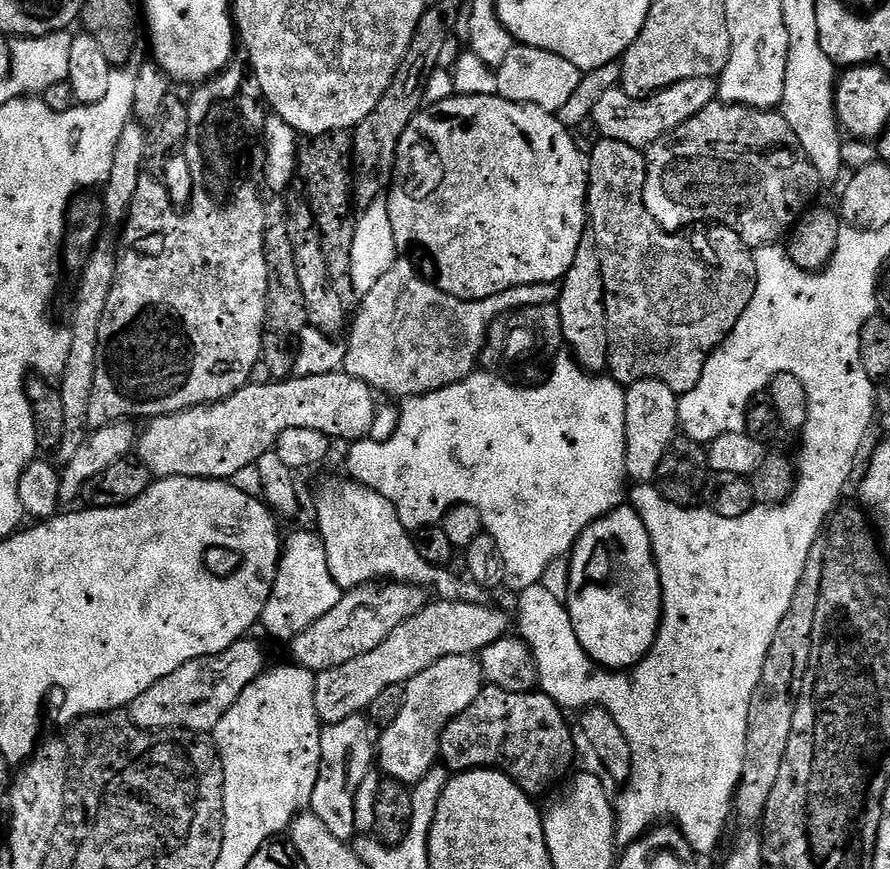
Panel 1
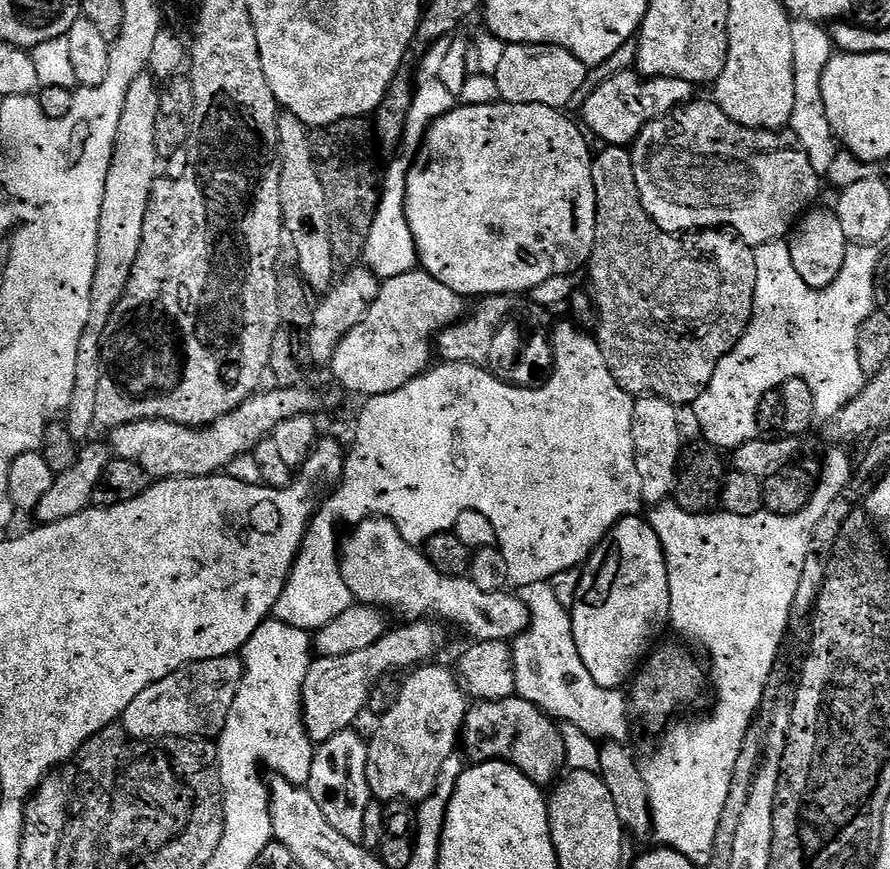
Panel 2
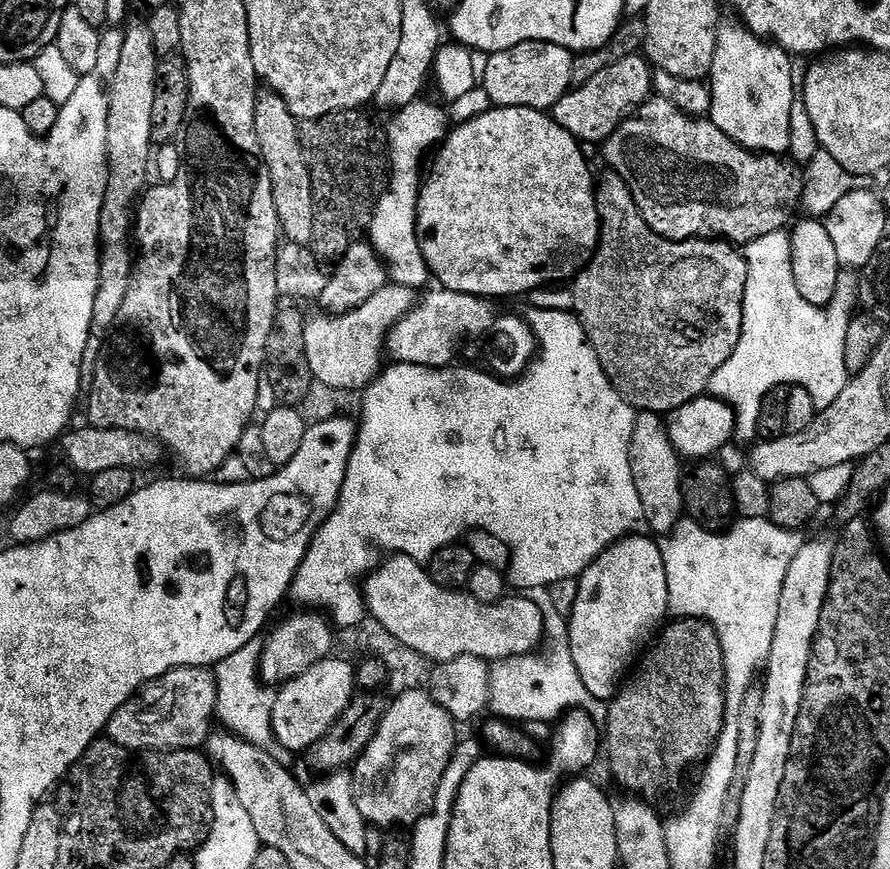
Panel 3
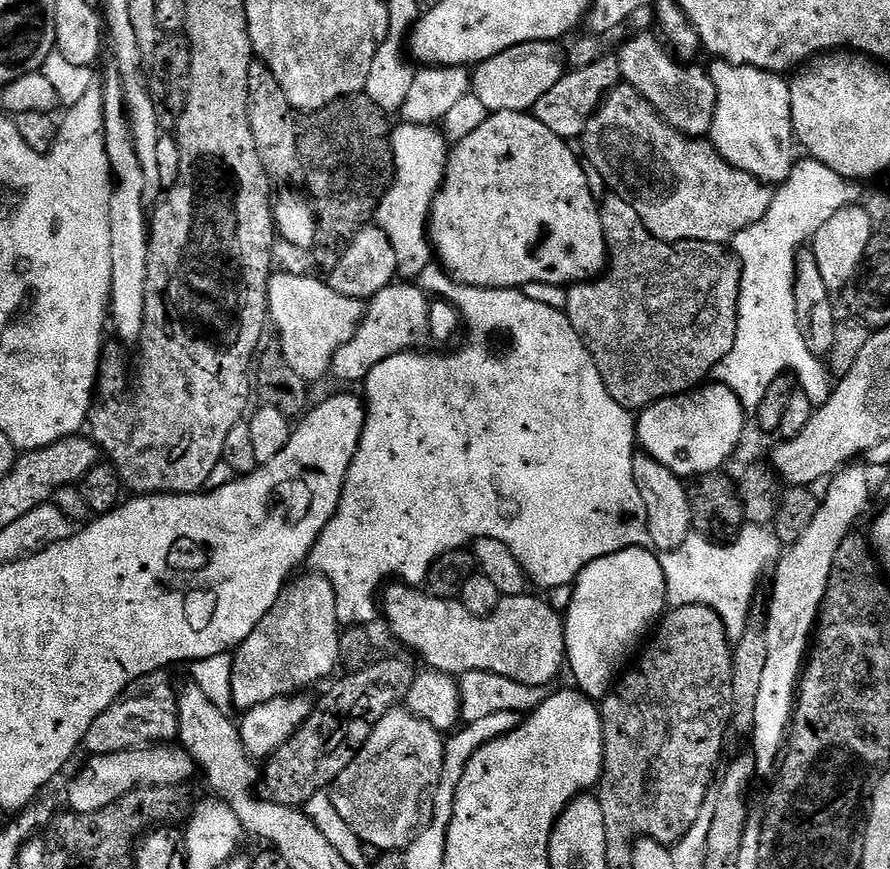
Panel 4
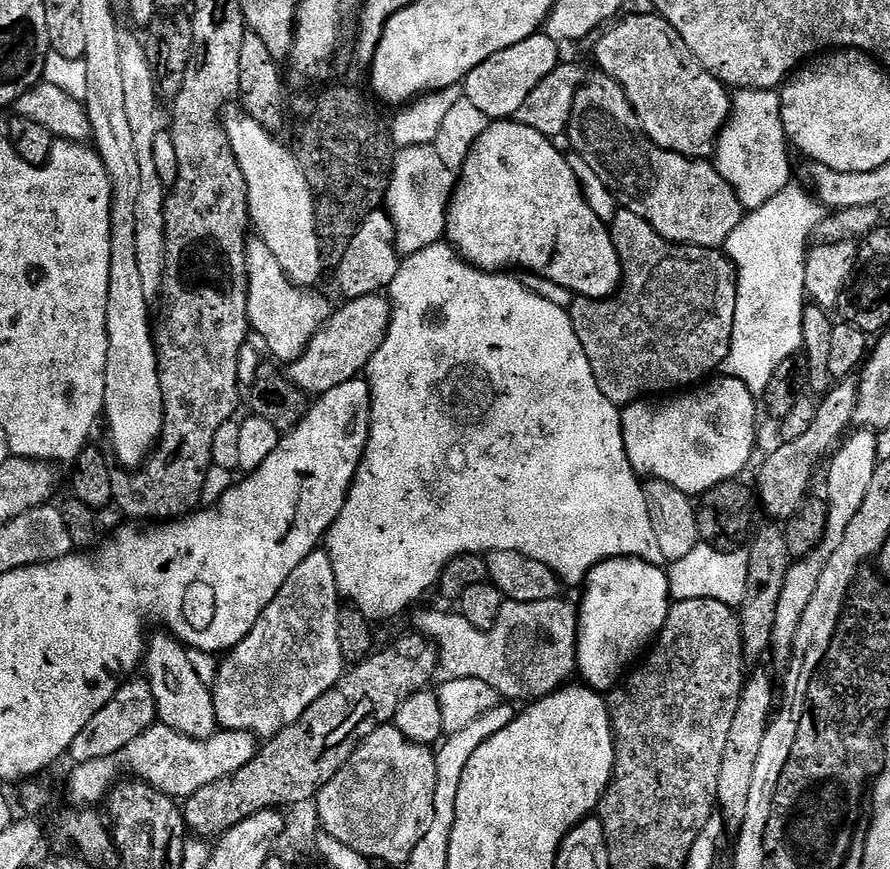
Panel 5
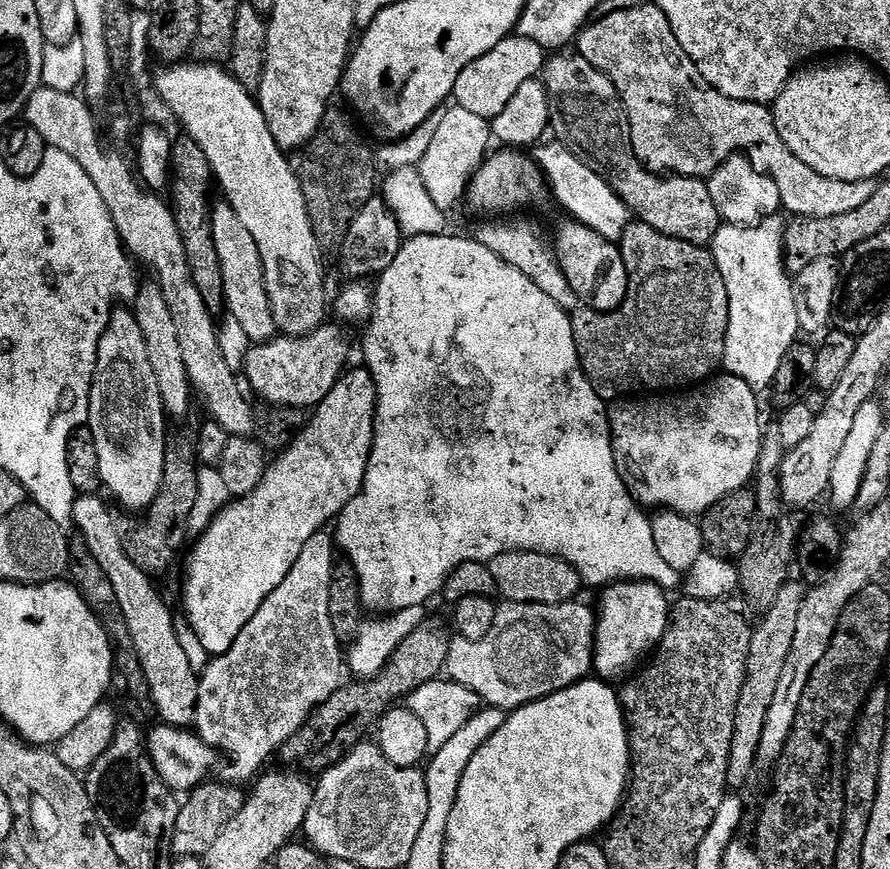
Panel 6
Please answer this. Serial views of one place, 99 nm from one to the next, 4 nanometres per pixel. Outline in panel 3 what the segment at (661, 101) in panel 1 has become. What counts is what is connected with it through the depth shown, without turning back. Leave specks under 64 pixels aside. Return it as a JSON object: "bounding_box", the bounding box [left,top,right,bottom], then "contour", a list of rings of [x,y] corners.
{"bounding_box":[550,54,654,145],"contour":[[[635,54],[614,61],[584,85],[569,88],[567,94],[550,109],[550,115],[558,122],[558,126],[562,126],[562,130],[566,130],[575,140],[585,145],[599,145],[607,140],[610,134],[614,134],[614,130],[623,120],[637,112],[653,92],[654,69],[643,55]]]}

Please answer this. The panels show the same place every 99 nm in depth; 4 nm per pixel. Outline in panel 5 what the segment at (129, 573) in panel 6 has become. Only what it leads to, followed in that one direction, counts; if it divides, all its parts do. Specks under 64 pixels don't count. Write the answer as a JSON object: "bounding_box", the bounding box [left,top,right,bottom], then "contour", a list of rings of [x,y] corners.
{"bounding_box":[142,634,218,740],"contour":[[[163,634],[147,641],[142,661],[143,671],[156,703],[156,718],[159,723],[170,726],[178,734],[194,740],[208,740],[218,731],[216,711],[212,702],[212,689],[194,674],[190,666],[189,649],[174,636]]]}

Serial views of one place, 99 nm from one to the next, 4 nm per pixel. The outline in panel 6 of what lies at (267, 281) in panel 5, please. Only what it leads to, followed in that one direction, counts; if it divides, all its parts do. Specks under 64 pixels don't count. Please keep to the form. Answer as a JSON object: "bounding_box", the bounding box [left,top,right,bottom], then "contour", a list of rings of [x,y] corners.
{"bounding_box":[210,202,278,342],"contour":[[[227,202],[219,203],[211,205],[210,219],[214,250],[218,254],[218,262],[222,270],[227,315],[236,320],[238,326],[242,326],[242,330],[246,330],[249,341],[267,342],[277,335],[278,329],[268,301],[264,267],[262,258],[258,254],[258,242],[254,242],[250,230],[246,230],[246,226],[242,226],[242,218],[238,218],[238,214],[234,214],[232,207]]]}

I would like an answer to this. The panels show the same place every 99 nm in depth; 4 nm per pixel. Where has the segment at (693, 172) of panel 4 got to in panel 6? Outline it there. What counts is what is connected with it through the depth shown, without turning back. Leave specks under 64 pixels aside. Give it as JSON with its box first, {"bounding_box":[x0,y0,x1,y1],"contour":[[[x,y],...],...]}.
{"bounding_box":[542,54,722,246],"contour":[[[556,54],[544,65],[542,79],[549,93],[560,92],[560,104],[558,100],[558,120],[564,123],[563,143],[578,159],[590,166],[597,174],[604,177],[605,182],[614,189],[618,198],[628,208],[629,213],[639,223],[654,226],[662,234],[670,238],[678,238],[682,242],[690,242],[701,246],[711,245],[714,234],[722,223],[718,214],[718,206],[714,206],[714,198],[710,198],[710,190],[707,183],[699,176],[673,176],[671,174],[657,174],[651,172],[640,163],[636,151],[632,145],[632,135],[628,125],[628,115],[624,113],[624,103],[616,92],[614,82],[606,74],[602,74],[586,58],[578,54]]]}

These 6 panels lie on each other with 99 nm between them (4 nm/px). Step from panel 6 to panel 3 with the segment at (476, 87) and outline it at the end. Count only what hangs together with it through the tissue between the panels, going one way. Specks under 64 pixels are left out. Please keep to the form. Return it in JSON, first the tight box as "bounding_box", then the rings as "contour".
{"bounding_box":[482,42,576,110],"contour":[[[522,42],[510,50],[493,52],[482,64],[482,87],[498,108],[538,108],[550,110],[573,87],[571,74],[576,56],[554,42]]]}

